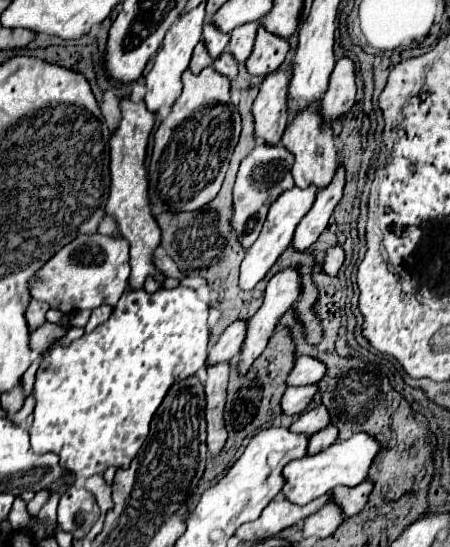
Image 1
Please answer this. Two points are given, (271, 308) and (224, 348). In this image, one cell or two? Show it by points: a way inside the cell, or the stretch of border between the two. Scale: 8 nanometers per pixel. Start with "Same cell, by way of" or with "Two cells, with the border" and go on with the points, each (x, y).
Two cells, with the border (233, 362), (234, 360), (236, 360), (236, 357), (239, 354), (240, 348), (243, 344), (243, 339), (246, 337), (247, 321)

